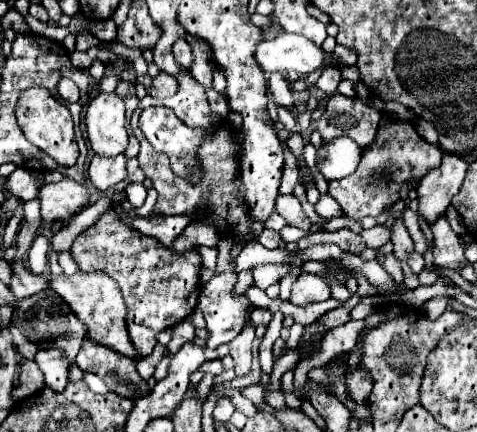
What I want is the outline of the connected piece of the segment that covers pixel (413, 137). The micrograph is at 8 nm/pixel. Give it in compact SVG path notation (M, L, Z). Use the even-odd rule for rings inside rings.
M384 117L380 121L376 141L364 149L358 169L344 179L336 179L336 181L328 183L330 195L338 201L344 215L348 215L354 221L362 221L362 217L368 217L368 215L378 217L382 213L382 205L384 207L390 205L388 203L390 201L390 185L394 185L394 181L408 183L410 187L414 187L416 181L420 181L430 169L440 167L440 159L442 159L440 147L424 141L416 133L412 123Z

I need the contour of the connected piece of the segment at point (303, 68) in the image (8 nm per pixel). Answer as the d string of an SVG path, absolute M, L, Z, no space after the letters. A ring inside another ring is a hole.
M280 33L274 41L262 41L256 47L256 61L264 73L288 73L296 71L300 75L310 75L326 67L344 67L334 59L332 53L326 53L320 45L304 39L304 35Z

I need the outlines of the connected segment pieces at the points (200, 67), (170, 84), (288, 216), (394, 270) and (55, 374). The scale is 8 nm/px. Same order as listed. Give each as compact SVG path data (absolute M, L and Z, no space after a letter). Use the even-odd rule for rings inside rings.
M188 35L188 43L190 43L192 53L194 53L192 67L188 69L190 75L192 75L200 85L212 87L212 71L216 69L216 61L214 61L208 43L204 43L202 39L196 39L196 37L192 37L192 35Z
M164 71L152 79L148 95L154 99L166 99L172 97L176 93L176 77L172 75L164 75Z
M278 195L276 213L282 215L290 227L298 227L304 231L308 231L312 227L312 221L304 215L302 205L294 195Z
M393 254L387 255L381 265L396 283L403 283L404 275L401 263Z
M56 347L54 349L40 349L36 355L36 363L46 377L46 387L52 387L56 393L62 393L68 383L70 367L74 363L68 361L64 357L64 353Z

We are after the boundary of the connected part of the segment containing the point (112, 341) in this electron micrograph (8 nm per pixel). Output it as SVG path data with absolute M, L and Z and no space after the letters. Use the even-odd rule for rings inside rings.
M78 271L76 275L60 275L50 281L50 289L54 289L76 313L78 319L88 323L88 337L94 339L96 343L104 343L104 347L112 347L112 351L122 353L130 359L136 357L136 349L132 347L132 341L128 339L128 329L126 329L126 307L122 293L116 285L114 279L110 279L104 273L82 273Z

